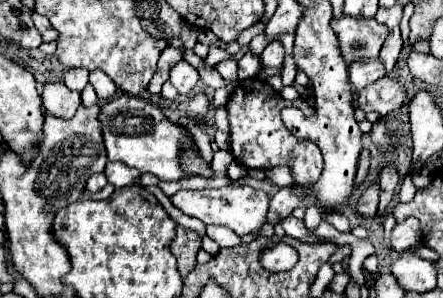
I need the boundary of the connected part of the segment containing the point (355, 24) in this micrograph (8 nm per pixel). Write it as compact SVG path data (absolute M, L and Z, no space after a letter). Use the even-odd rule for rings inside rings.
M341 16L333 20L333 30L339 38L341 54L347 64L367 56L379 56L379 50L387 38L387 26L377 24L377 20L367 18L349 18ZM359 42L361 46L355 48L353 44Z

